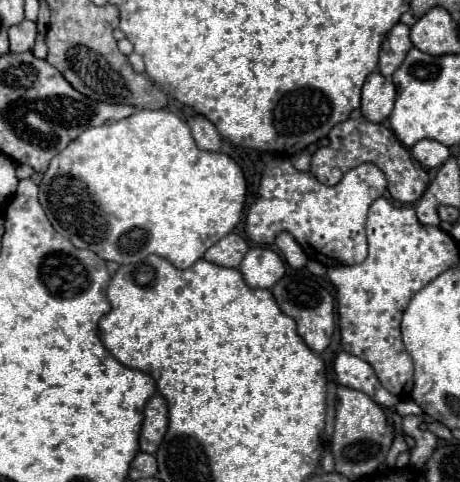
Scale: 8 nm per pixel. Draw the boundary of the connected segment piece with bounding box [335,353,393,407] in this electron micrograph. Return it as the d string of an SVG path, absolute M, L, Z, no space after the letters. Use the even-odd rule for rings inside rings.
M339 353L335 359L335 375L339 385L367 393L373 401L377 401L383 407L393 407L391 393L379 385L379 379L375 377L367 361L351 353Z

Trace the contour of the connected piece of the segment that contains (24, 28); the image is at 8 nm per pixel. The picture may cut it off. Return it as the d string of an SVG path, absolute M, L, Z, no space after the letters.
M35 22L19 23L9 27L9 41L11 41L11 51L15 53L25 53L31 51L35 45L37 37L37 25Z

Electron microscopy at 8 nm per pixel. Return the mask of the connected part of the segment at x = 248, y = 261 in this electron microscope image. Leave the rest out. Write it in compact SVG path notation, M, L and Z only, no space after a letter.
M251 247L243 257L239 271L249 287L271 289L285 275L285 263L269 247Z

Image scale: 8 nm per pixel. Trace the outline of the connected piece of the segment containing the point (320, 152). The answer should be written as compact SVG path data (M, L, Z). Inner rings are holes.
M347 119L343 123L337 123L329 135L329 145L321 145L315 149L313 157L311 157L311 173L315 173L315 179L323 185L337 185L341 181L341 177L349 171L355 169L363 163L373 163L377 165L387 179L387 191L389 197L397 203L403 205L413 205L421 199L425 187L427 187L427 171L417 167L411 159L411 153L405 145L399 143L399 139L395 137L395 133L391 129L387 129L381 123L369 123L367 119Z

